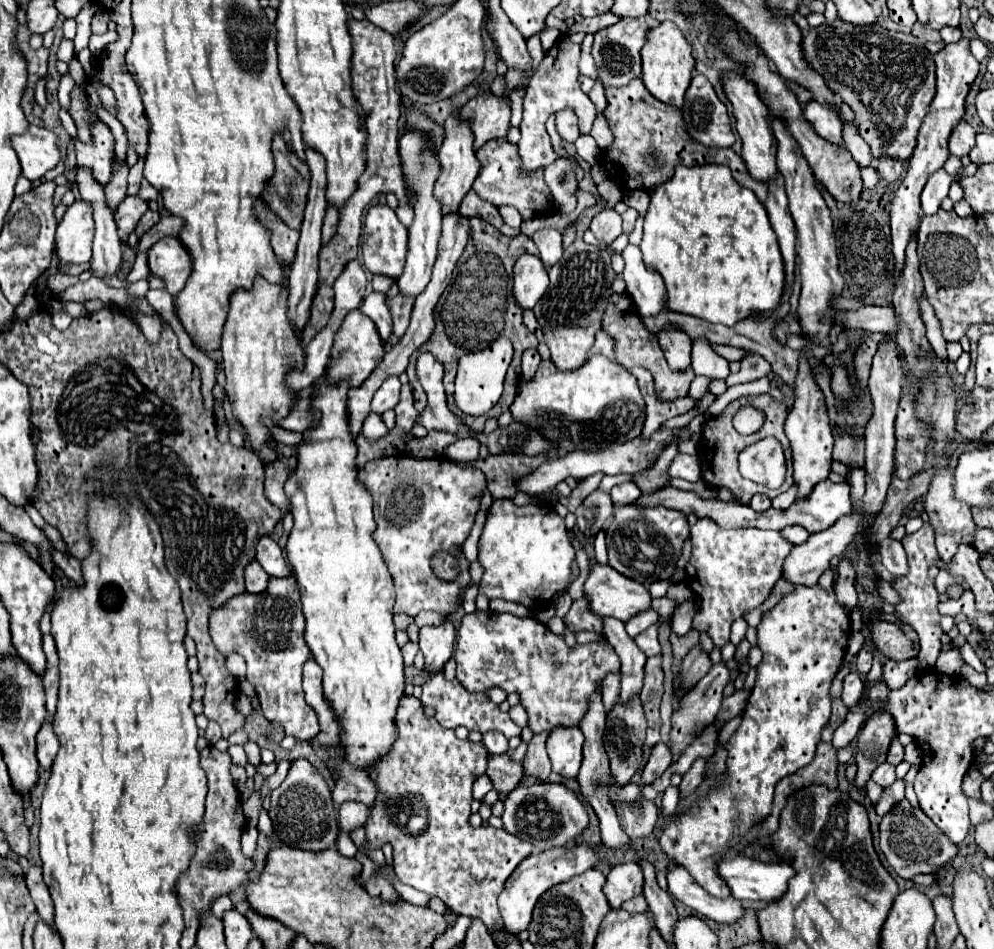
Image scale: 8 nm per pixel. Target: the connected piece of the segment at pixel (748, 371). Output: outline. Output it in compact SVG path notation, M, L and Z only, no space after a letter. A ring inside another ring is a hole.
M749 353L749 355L745 355L745 359L741 359L741 369L727 377L727 383L729 385L749 383L759 377L765 377L769 371L771 371L771 363L767 363L767 359L763 359L755 353Z

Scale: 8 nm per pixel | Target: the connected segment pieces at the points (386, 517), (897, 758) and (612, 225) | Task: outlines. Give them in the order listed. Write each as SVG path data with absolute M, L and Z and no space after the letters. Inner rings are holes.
M389 455L369 461L361 469L361 481L371 489L373 501L375 501L375 523L377 531L373 533L375 543L379 549L383 549L385 561L389 565L389 573L395 583L397 601L395 601L395 613L407 613L415 617L419 611L437 611L443 615L449 615L457 611L457 593L461 587L469 585L469 563L461 553L463 541L469 537L469 531L473 527L475 515L479 511L477 495L485 487L485 475L481 469L475 469L471 465L461 467L459 463L447 459L447 457L433 457L433 459L415 459L409 455ZM439 551L457 551L459 553L459 575L453 581L437 579L437 575L431 569L431 557Z
M897 739L891 741L889 753L887 753L887 761L889 761L891 765L899 765L899 763L903 761L903 745L901 745Z
M607 209L607 211L601 211L593 217L591 221L591 227L593 235L605 243L605 245L611 245L619 235L621 235L621 215L613 209Z

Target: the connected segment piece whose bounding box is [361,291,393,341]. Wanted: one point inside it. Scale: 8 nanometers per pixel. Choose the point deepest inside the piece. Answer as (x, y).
(375, 305)

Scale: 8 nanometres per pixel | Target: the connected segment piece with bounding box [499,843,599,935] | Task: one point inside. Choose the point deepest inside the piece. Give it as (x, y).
(536, 874)

